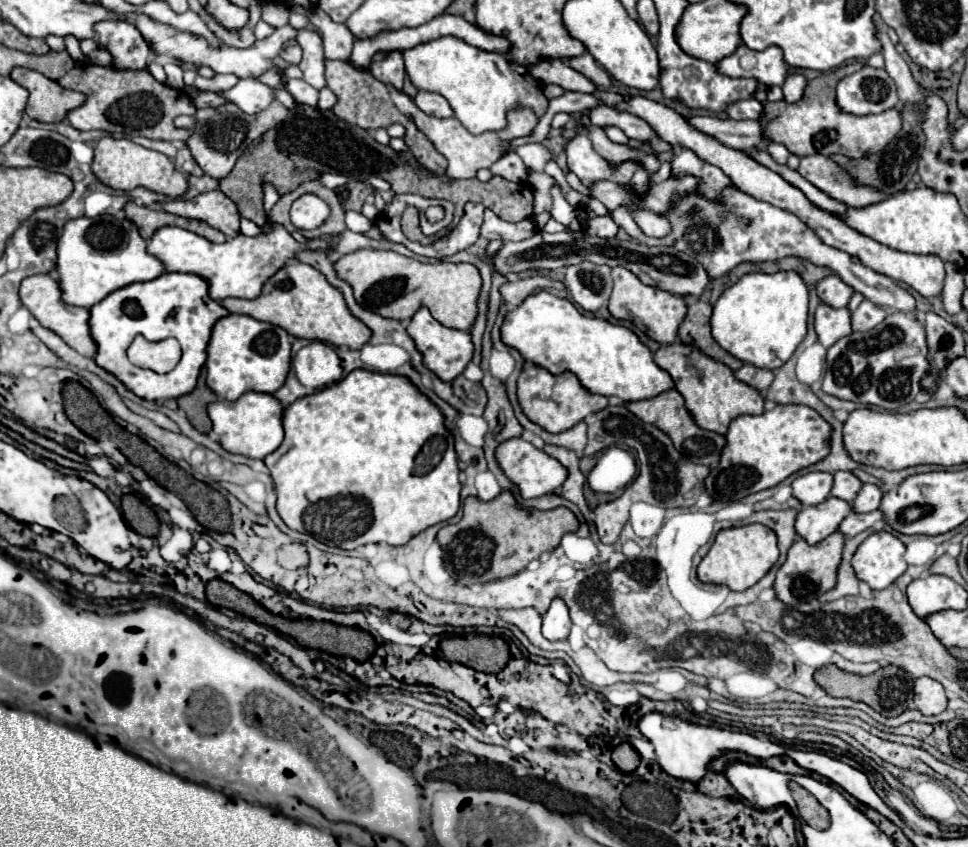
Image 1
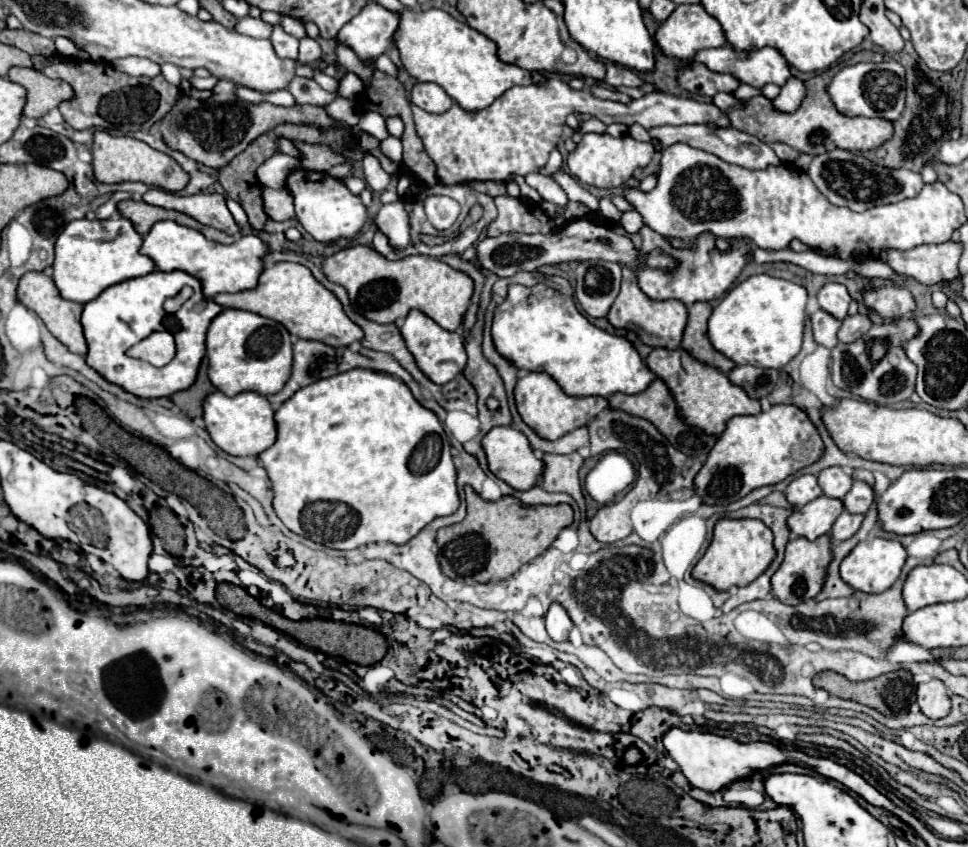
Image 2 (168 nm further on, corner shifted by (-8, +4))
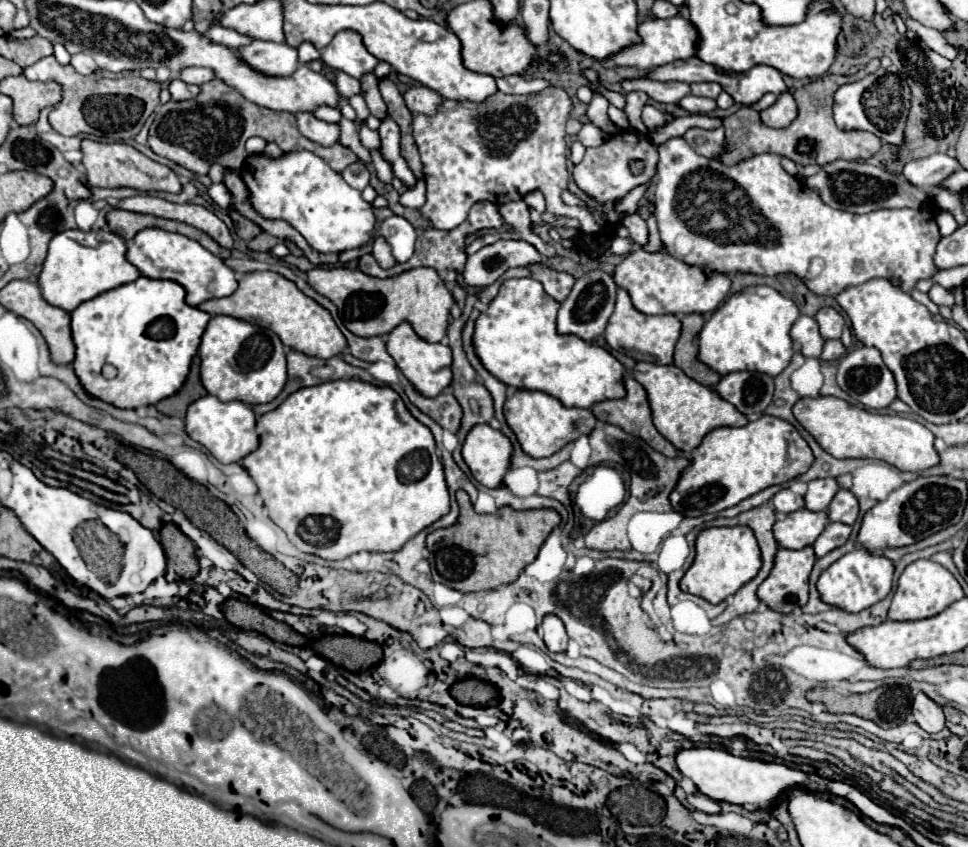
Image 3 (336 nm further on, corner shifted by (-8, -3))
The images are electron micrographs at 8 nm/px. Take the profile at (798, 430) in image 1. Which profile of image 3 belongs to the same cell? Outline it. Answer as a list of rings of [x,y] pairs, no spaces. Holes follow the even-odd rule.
[[[760,416],[742,428],[714,428],[698,448],[692,450],[690,464],[682,470],[678,484],[670,492],[670,506],[682,516],[702,516],[730,508],[744,498],[804,474],[812,466],[812,450],[796,428],[774,416]],[[790,438],[796,440],[796,452],[788,450]]]

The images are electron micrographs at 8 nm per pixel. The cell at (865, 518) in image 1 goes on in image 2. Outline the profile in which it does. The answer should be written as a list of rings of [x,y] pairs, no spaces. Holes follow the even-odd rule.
[[[844,511],[844,513],[836,519],[836,523],[834,523],[834,527],[832,527],[832,541],[838,543],[838,541],[850,539],[850,537],[860,529],[862,521],[864,521],[864,515],[856,515],[856,513]]]

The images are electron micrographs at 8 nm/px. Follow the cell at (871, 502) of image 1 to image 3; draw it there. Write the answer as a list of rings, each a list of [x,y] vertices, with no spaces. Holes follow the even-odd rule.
[[[838,490],[828,506],[830,522],[854,524],[858,518],[858,500],[848,490]]]

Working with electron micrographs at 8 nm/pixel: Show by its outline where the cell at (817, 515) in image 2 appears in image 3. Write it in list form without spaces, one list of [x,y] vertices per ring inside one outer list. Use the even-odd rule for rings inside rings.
[[[806,508],[790,512],[784,520],[774,524],[774,538],[778,546],[800,550],[804,546],[814,544],[816,536],[826,528],[828,514],[826,512],[808,512]]]

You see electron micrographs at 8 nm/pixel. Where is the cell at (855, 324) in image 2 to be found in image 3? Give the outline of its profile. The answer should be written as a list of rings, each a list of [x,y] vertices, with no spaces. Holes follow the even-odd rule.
[[[826,340],[824,342],[824,348],[822,348],[822,354],[820,354],[820,362],[832,362],[832,360],[838,360],[846,354],[846,348],[842,346],[840,340]]]

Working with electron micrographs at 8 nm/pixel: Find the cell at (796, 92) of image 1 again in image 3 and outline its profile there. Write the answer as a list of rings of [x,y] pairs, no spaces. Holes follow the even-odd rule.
[[[790,92],[780,94],[776,104],[760,112],[760,118],[770,128],[786,128],[796,118],[796,102]]]

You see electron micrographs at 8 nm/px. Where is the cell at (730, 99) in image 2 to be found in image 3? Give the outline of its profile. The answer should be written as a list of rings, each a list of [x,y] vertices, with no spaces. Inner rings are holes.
[[[684,96],[682,100],[678,100],[678,106],[684,108],[690,114],[708,114],[712,110],[716,110],[716,102],[708,100],[708,98],[700,98],[700,96]]]

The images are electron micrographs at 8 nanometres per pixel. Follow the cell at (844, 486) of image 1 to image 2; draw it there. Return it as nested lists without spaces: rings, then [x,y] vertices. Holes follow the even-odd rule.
[[[828,467],[818,475],[820,487],[824,491],[824,495],[828,497],[836,497],[842,499],[850,489],[852,489],[852,475],[846,473],[842,467]]]

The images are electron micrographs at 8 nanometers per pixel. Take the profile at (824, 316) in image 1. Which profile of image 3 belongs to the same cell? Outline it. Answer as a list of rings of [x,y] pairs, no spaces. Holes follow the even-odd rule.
[[[800,316],[790,330],[790,338],[798,346],[798,350],[802,352],[804,358],[818,358],[820,356],[820,348],[824,346],[824,338],[820,336],[818,324],[814,318]]]

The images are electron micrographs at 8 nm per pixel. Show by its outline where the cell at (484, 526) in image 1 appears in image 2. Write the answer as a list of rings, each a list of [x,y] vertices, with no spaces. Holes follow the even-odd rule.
[[[466,485],[464,491],[468,503],[466,519],[440,529],[436,537],[442,569],[460,583],[472,585],[508,579],[522,565],[542,555],[556,541],[560,531],[574,523],[570,505],[524,505],[512,495],[498,501],[484,501],[472,487]]]

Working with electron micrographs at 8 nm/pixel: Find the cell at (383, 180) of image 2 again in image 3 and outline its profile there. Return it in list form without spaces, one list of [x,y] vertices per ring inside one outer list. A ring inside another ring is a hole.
[[[342,118],[342,120],[338,122],[338,126],[340,126],[340,144],[342,144],[344,148],[352,150],[352,152],[354,152],[358,158],[362,158],[362,160],[372,158],[372,156],[370,156],[370,152],[360,144],[358,128],[356,128],[356,124],[354,124],[352,120]]]

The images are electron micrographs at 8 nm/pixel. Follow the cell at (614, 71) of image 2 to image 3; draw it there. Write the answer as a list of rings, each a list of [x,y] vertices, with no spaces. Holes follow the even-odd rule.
[[[634,78],[634,80],[622,80],[620,84],[626,92],[642,90],[656,102],[678,102],[680,98],[690,94],[688,82],[656,82],[648,78]]]

